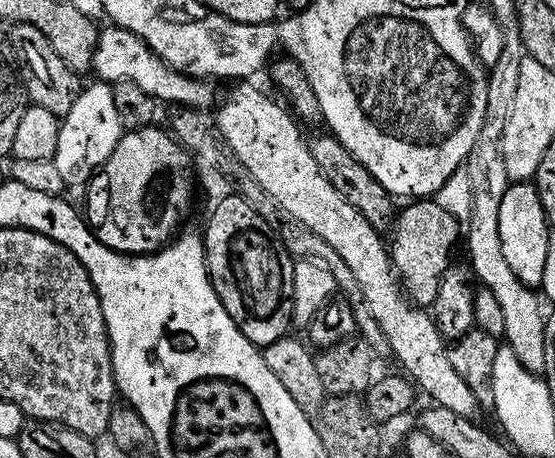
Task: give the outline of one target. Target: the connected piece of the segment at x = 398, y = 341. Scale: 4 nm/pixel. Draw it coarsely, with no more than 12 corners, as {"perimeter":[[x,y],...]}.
{"perimeter":[[252,81],[216,107],[221,139],[359,280],[422,395],[473,418],[446,339],[411,304],[382,235],[319,172],[306,135]]}

